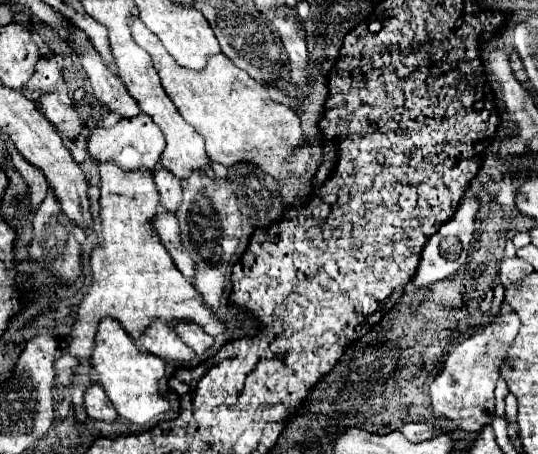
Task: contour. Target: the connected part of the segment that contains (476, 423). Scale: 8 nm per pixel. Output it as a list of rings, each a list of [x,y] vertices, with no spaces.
[[[502,302],[498,316],[494,316],[482,332],[474,334],[454,348],[454,352],[446,358],[440,374],[430,384],[434,416],[456,420],[456,426],[468,432],[480,432],[482,426],[492,422],[496,380],[500,376],[506,350],[510,348],[510,342],[514,342],[518,328],[518,316],[510,310],[510,306],[506,306],[506,302]]]

